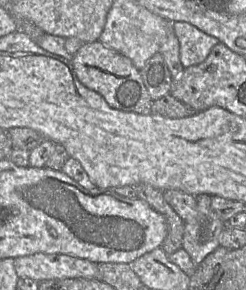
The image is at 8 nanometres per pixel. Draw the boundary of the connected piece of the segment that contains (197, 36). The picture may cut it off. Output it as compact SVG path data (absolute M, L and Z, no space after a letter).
M174 22L173 30L179 41L180 61L184 68L205 61L212 48L220 42L186 22Z

